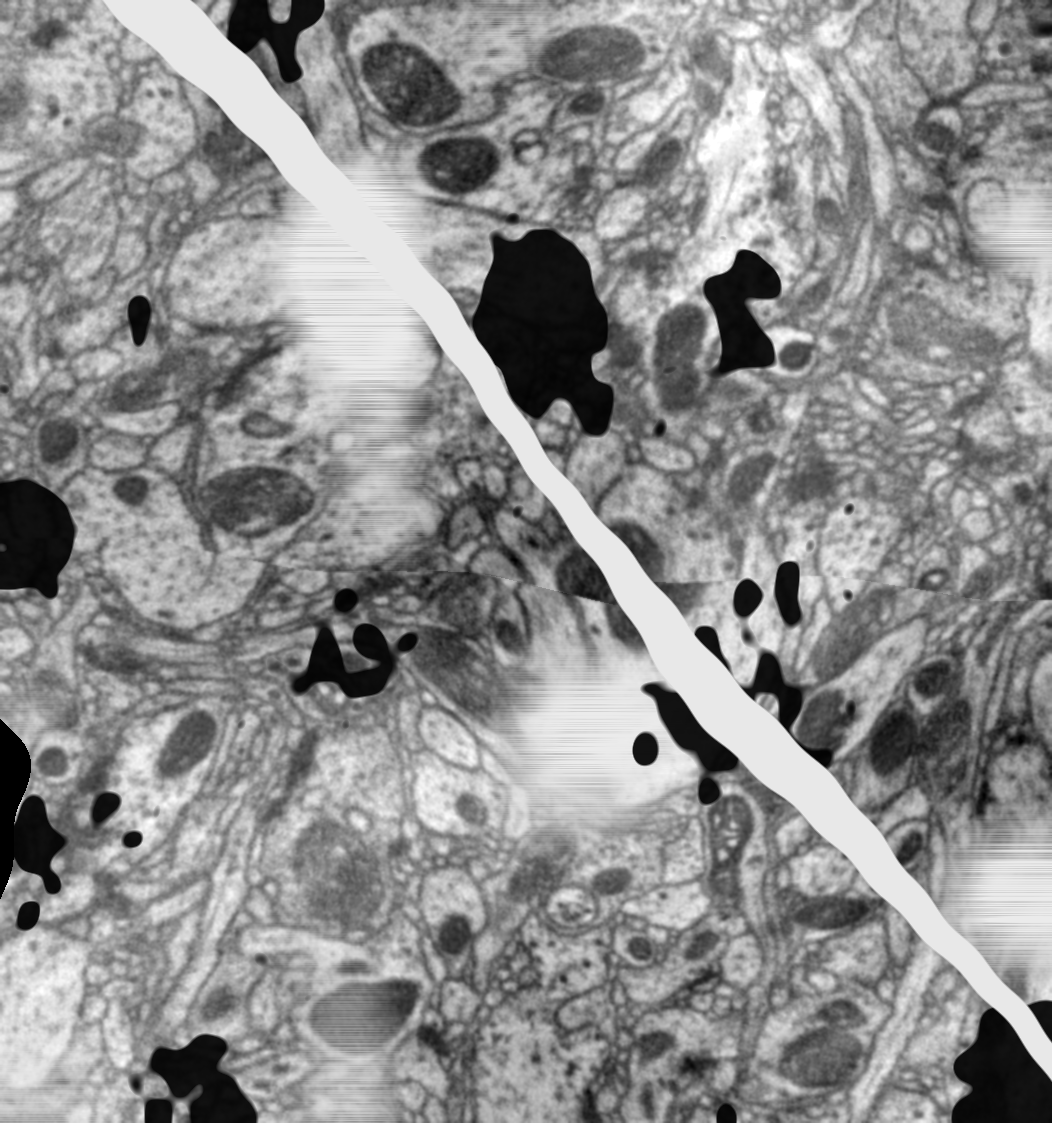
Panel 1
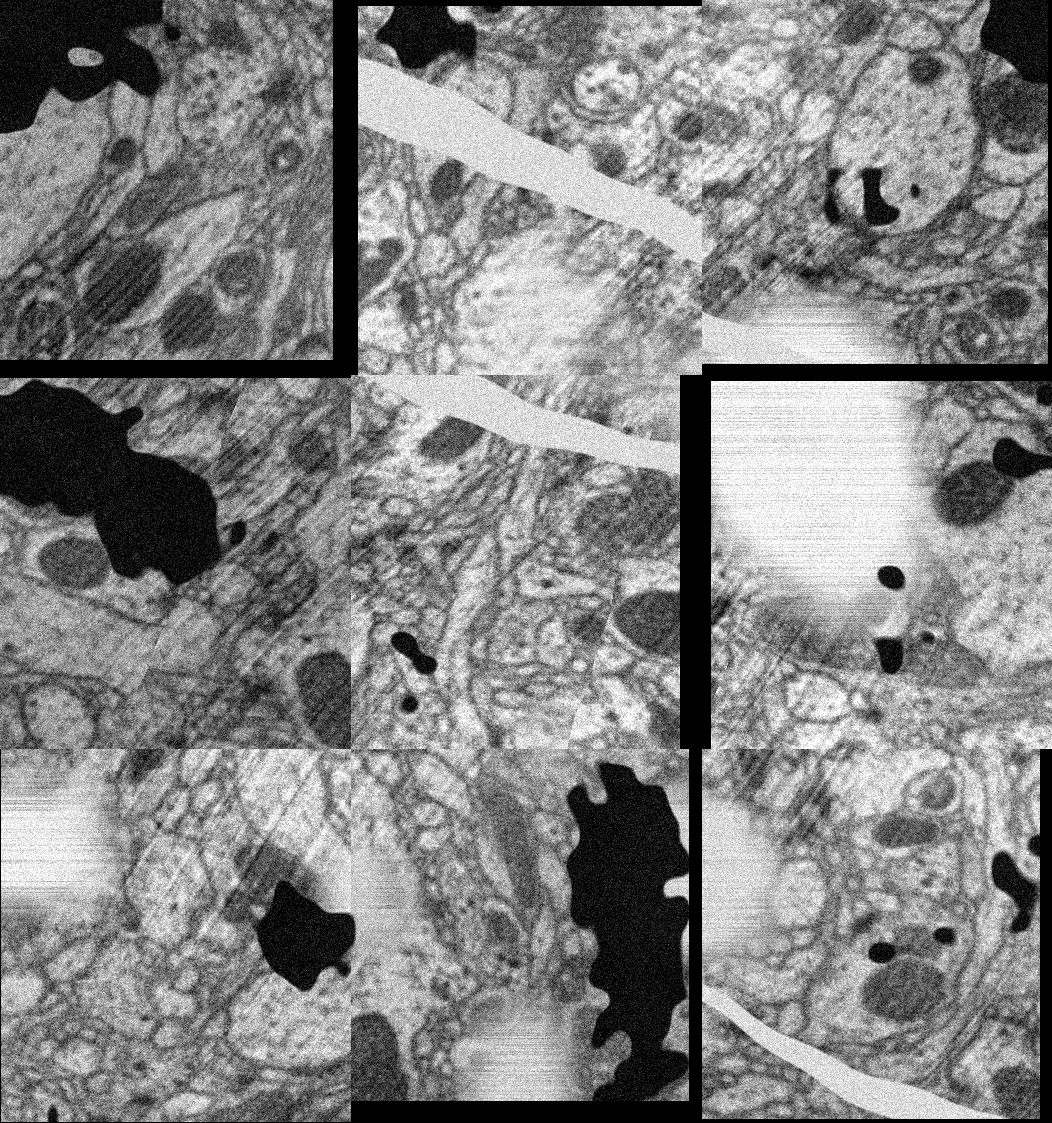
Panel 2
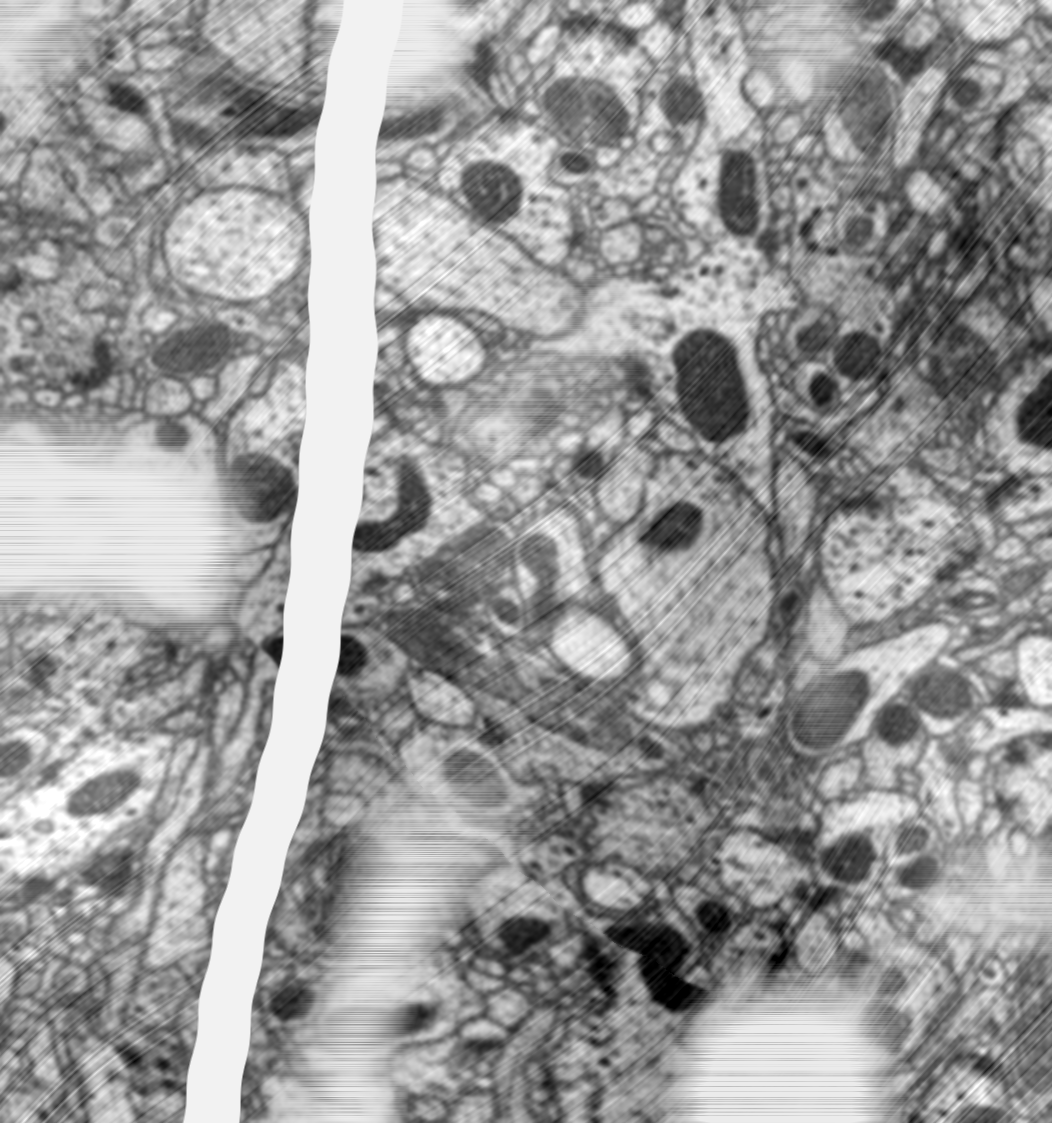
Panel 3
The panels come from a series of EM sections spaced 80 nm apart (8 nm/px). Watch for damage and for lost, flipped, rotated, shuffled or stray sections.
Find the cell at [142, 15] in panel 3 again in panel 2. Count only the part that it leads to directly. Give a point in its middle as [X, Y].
[199, 759]

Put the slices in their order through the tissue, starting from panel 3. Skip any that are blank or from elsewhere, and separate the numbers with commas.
3, 2, 1

